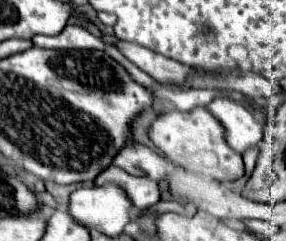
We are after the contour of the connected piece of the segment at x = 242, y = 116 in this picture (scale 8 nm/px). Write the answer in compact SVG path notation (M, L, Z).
M217 96L207 104L207 110L221 122L227 144L239 154L263 140L263 122L233 98Z

